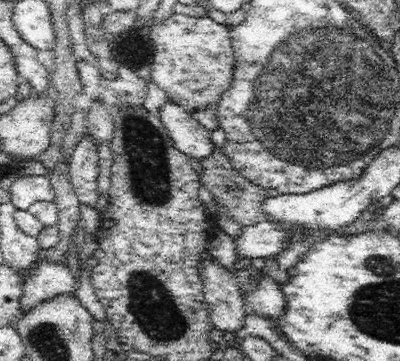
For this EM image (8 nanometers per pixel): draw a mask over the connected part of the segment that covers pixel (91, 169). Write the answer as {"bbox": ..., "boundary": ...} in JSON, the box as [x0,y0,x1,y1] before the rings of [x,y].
{"bbox":[68,132,98,209],"boundary":[[[86,132],[68,159],[70,182],[82,204],[98,209],[98,144]]]}

